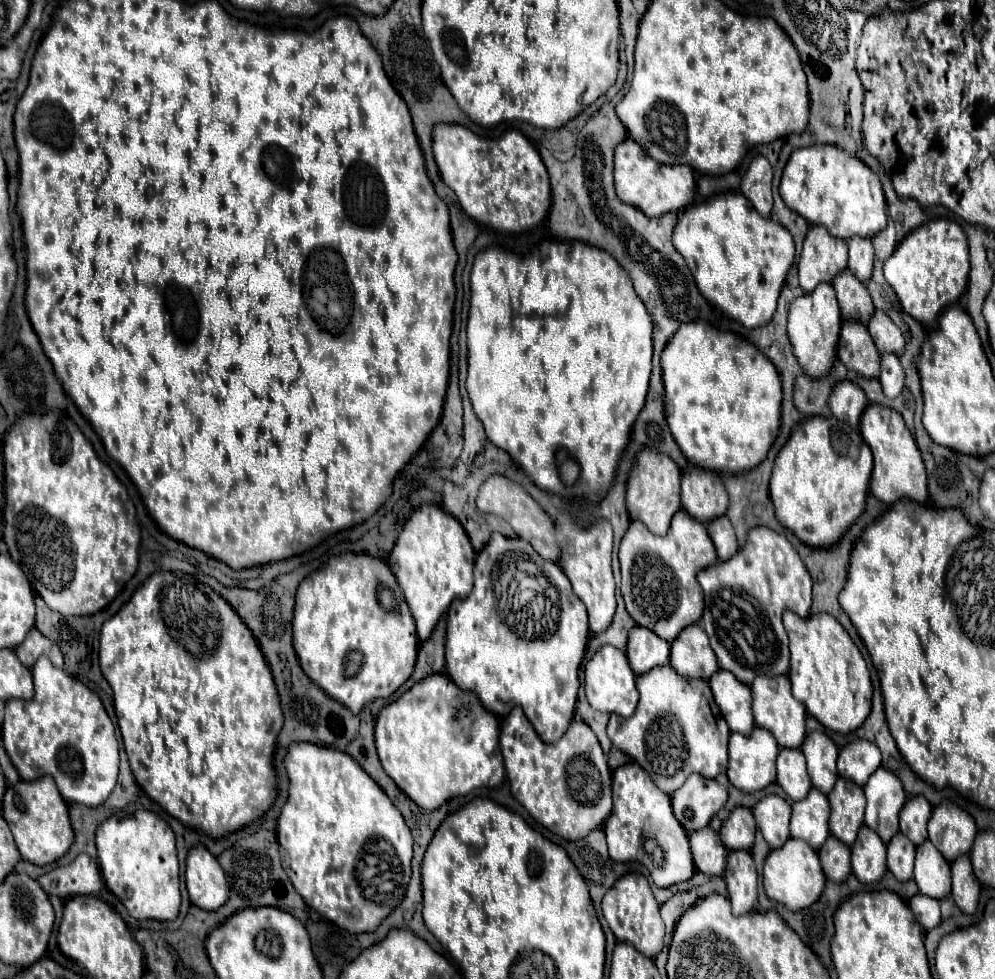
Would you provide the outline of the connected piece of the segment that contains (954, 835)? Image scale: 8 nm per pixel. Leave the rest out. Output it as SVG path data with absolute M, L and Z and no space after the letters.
M943 802L933 810L929 820L929 840L947 862L953 862L959 854L969 854L975 836L975 820L953 802Z

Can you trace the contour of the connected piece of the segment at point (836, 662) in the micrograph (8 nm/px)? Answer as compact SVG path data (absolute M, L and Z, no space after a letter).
M785 612L783 624L789 634L789 678L793 684L793 696L805 704L813 718L833 732L849 734L859 728L871 714L873 684L867 664L845 628L841 628L841 624L829 614L811 614L805 620L797 620L793 612Z

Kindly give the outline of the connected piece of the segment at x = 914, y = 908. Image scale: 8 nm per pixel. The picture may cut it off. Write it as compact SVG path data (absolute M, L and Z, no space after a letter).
M917 894L909 900L909 908L915 916L915 920L925 928L925 930L931 930L935 926L941 924L941 910L939 910L939 900L935 898L929 898L929 896L923 896L923 894Z

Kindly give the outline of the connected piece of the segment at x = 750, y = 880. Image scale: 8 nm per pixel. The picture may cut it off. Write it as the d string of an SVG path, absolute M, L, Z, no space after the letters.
M737 850L727 858L723 874L733 904L733 914L747 914L757 904L757 870L751 852Z

